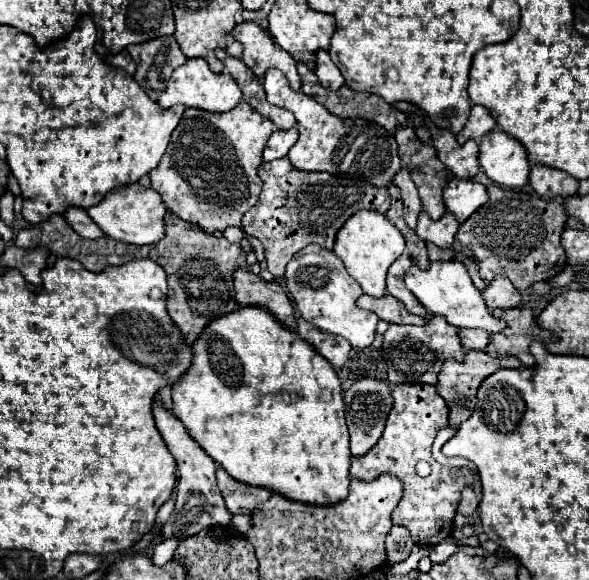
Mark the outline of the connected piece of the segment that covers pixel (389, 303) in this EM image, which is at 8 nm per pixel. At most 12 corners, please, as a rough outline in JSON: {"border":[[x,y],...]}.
{"border":[[363,294],[357,306],[387,324],[425,324],[393,296]]}

